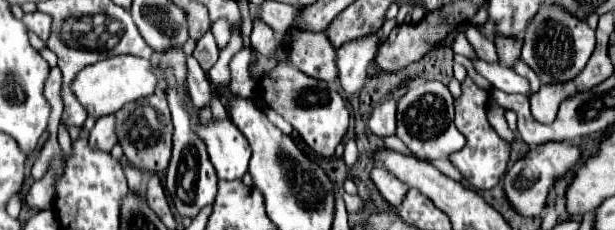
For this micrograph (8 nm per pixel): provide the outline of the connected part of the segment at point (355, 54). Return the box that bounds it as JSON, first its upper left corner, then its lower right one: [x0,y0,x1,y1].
[336,34,380,94]

